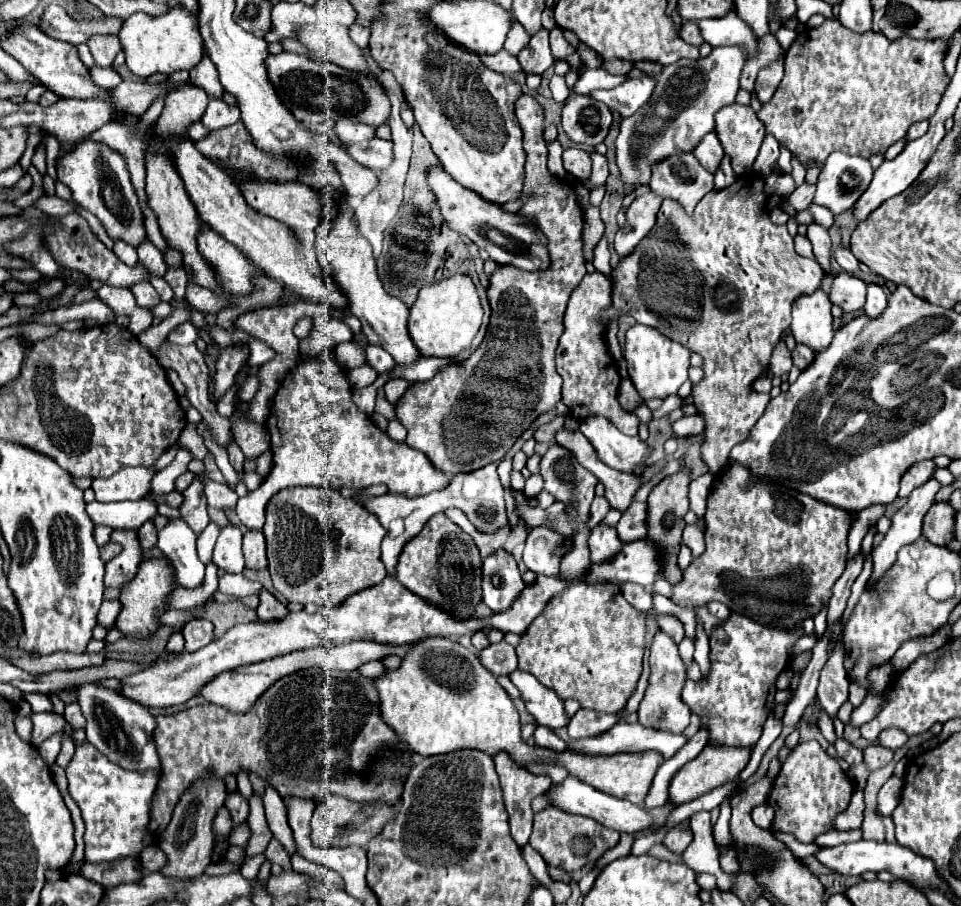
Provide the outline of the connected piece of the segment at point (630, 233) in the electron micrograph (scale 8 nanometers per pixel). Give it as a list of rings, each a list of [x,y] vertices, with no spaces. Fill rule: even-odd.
[[[652,190],[638,192],[634,202],[626,210],[626,226],[616,232],[612,242],[612,248],[620,256],[626,256],[626,252],[632,252],[636,244],[652,230],[660,204],[662,204],[662,198],[654,196]]]

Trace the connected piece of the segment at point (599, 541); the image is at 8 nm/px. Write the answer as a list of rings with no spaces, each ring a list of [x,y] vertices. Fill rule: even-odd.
[[[598,524],[592,530],[588,546],[590,546],[590,554],[592,554],[594,564],[610,562],[622,550],[622,542],[618,540],[616,530],[610,526],[602,526],[602,524]]]

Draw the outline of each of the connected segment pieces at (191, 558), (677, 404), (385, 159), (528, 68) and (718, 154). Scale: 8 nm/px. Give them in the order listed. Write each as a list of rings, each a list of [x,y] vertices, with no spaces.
[[[170,518],[170,524],[158,532],[158,548],[174,566],[174,578],[182,588],[198,588],[204,582],[204,564],[198,560],[196,554],[196,534],[184,520]]]
[[[678,394],[670,395],[663,400],[662,406],[652,412],[653,418],[662,418],[667,416],[671,411],[679,409],[681,407],[682,399]]]
[[[372,138],[366,142],[342,142],[342,146],[346,146],[346,152],[362,166],[378,172],[386,166],[390,166],[392,160],[392,142],[388,140],[380,140],[380,138]]]
[[[540,30],[532,36],[530,44],[518,54],[518,62],[524,74],[542,74],[554,64],[550,44],[548,44],[548,30]]]
[[[714,132],[706,134],[702,138],[702,142],[698,144],[698,148],[694,150],[694,156],[698,158],[698,162],[708,170],[708,172],[716,172],[722,158],[724,158],[724,152],[722,152],[722,146],[720,146],[720,140],[718,136],[714,136]]]

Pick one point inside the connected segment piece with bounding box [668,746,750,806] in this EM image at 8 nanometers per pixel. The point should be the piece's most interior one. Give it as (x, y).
(713, 767)

